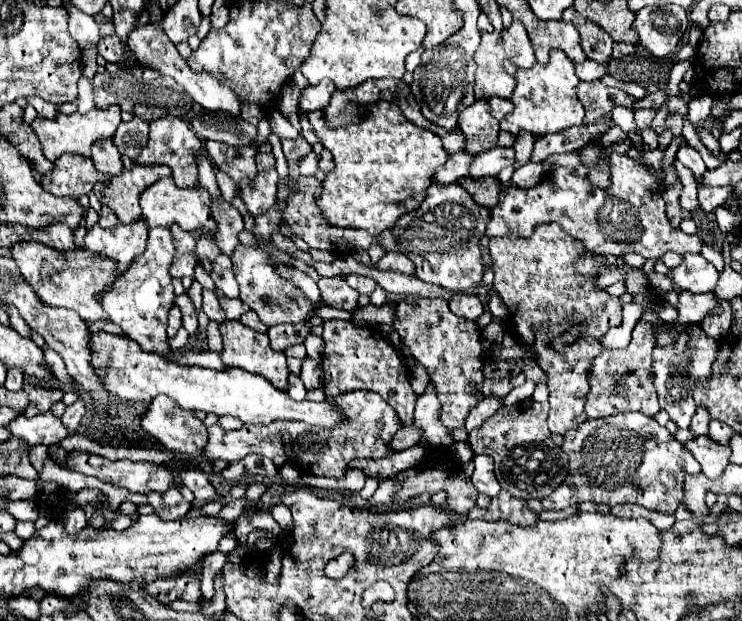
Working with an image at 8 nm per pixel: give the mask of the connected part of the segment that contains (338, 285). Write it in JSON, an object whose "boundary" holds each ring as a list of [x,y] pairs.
{"boundary":[[[320,278],[318,286],[320,286],[322,302],[326,306],[344,308],[344,310],[354,310],[356,308],[358,294],[356,294],[356,290],[352,290],[344,282],[344,278]]]}

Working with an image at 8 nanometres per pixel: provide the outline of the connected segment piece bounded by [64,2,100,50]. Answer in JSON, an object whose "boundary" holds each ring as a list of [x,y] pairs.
{"boundary":[[[64,2],[70,14],[70,26],[68,32],[72,40],[80,46],[80,50],[86,50],[88,46],[94,46],[100,40],[100,26],[94,22],[92,16],[76,10],[70,2]]]}

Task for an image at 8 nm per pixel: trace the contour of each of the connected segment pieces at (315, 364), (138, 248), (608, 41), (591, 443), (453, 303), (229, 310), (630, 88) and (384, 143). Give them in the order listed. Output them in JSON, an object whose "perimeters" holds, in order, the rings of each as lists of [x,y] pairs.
{"perimeters":[[[[306,358],[306,360],[302,362],[302,372],[300,372],[300,378],[302,378],[302,382],[304,382],[304,386],[306,386],[308,390],[322,386],[320,362],[318,362],[318,360],[312,360],[312,358]]],[[[140,220],[132,226],[118,224],[112,230],[100,228],[96,224],[86,232],[82,250],[92,254],[102,254],[118,262],[118,270],[124,272],[132,264],[132,258],[144,252],[146,238],[148,238],[148,228]]],[[[568,8],[564,10],[562,14],[562,20],[566,22],[572,22],[574,28],[580,32],[580,42],[582,42],[582,48],[586,52],[586,56],[590,60],[596,60],[600,64],[606,64],[610,60],[610,54],[612,54],[612,38],[600,30],[600,26],[596,26],[594,22],[588,22],[584,16],[580,16],[574,8]]],[[[626,412],[608,418],[584,420],[578,428],[568,430],[564,434],[562,450],[570,456],[570,474],[556,492],[552,492],[542,500],[544,510],[566,510],[568,506],[578,506],[586,500],[592,500],[596,504],[606,504],[606,506],[630,502],[630,504],[644,506],[648,510],[674,514],[680,500],[672,496],[668,498],[668,484],[670,486],[674,482],[678,484],[686,472],[700,472],[700,464],[694,460],[692,454],[688,454],[686,446],[678,442],[668,432],[666,426],[660,426],[654,418],[648,418],[640,412]]],[[[456,294],[450,300],[450,310],[456,316],[468,318],[468,320],[478,320],[484,314],[484,306],[478,296],[468,296],[468,294]]],[[[222,298],[220,304],[222,304],[224,312],[226,312],[226,318],[230,318],[230,320],[238,320],[244,312],[250,310],[248,306],[244,306],[244,302],[240,302],[240,300],[230,300],[230,298]]],[[[627,83],[627,94],[630,94],[638,99],[643,98],[644,96],[656,92],[660,89],[659,83],[658,84],[652,84],[652,86],[640,86],[635,83]]],[[[388,100],[368,104],[358,124],[338,128],[328,126],[324,110],[307,112],[307,116],[320,144],[332,152],[336,162],[336,168],[322,182],[322,192],[316,200],[330,226],[360,228],[380,236],[404,212],[412,212],[422,204],[434,170],[448,160],[440,138],[430,130],[412,126],[404,120],[400,108]]]]}

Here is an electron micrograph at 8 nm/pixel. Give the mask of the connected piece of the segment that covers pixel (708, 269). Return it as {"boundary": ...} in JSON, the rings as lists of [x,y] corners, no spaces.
{"boundary":[[[684,254],[684,262],[672,270],[672,280],[680,290],[712,292],[718,282],[718,270],[700,254]]]}

